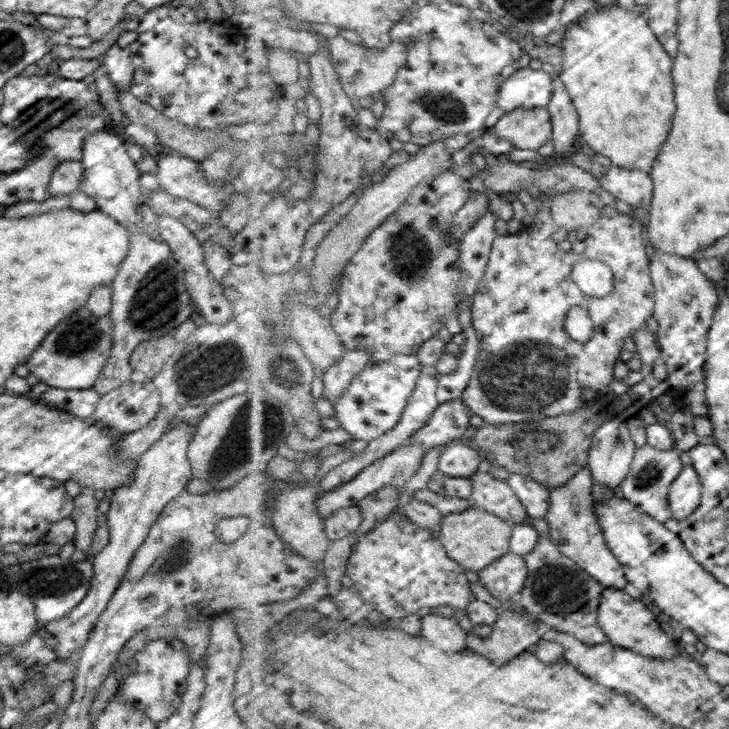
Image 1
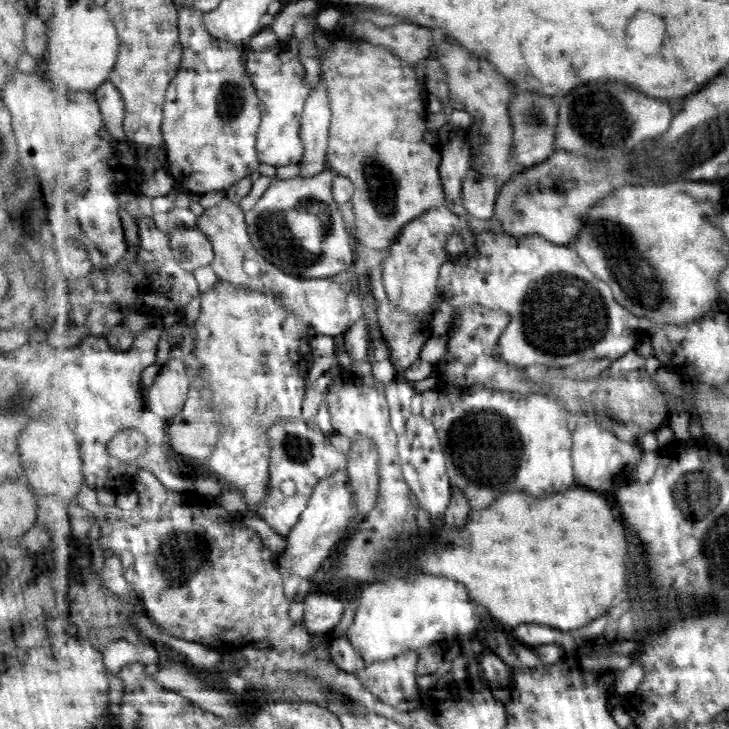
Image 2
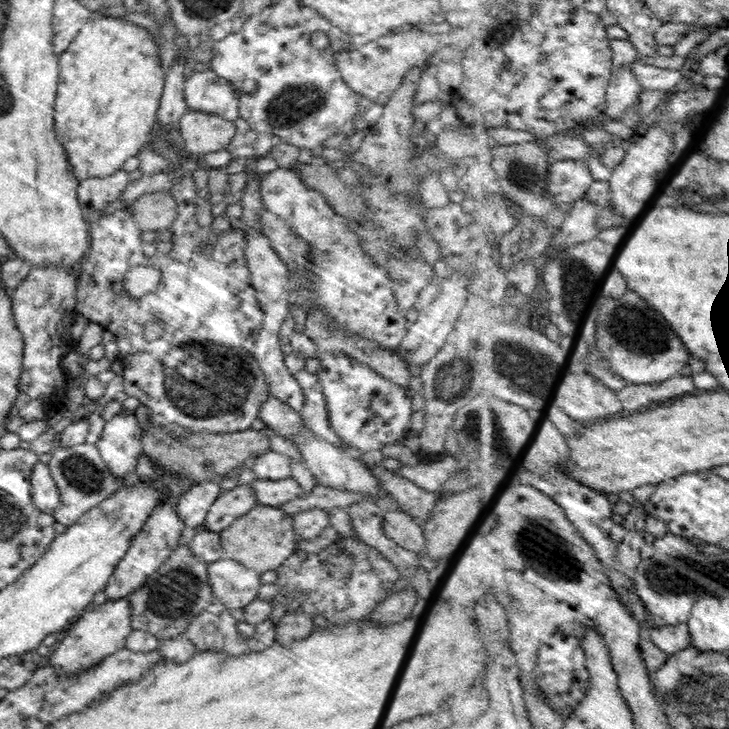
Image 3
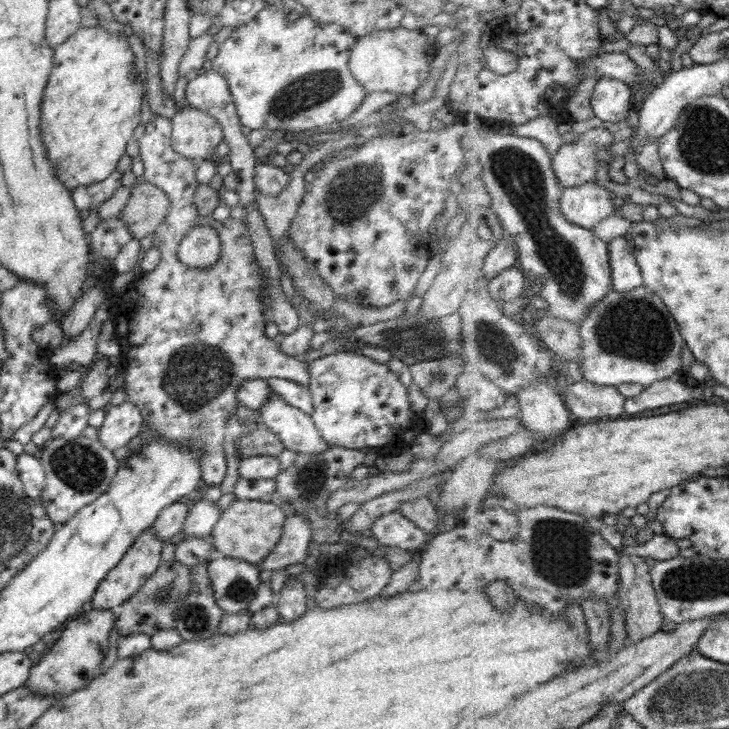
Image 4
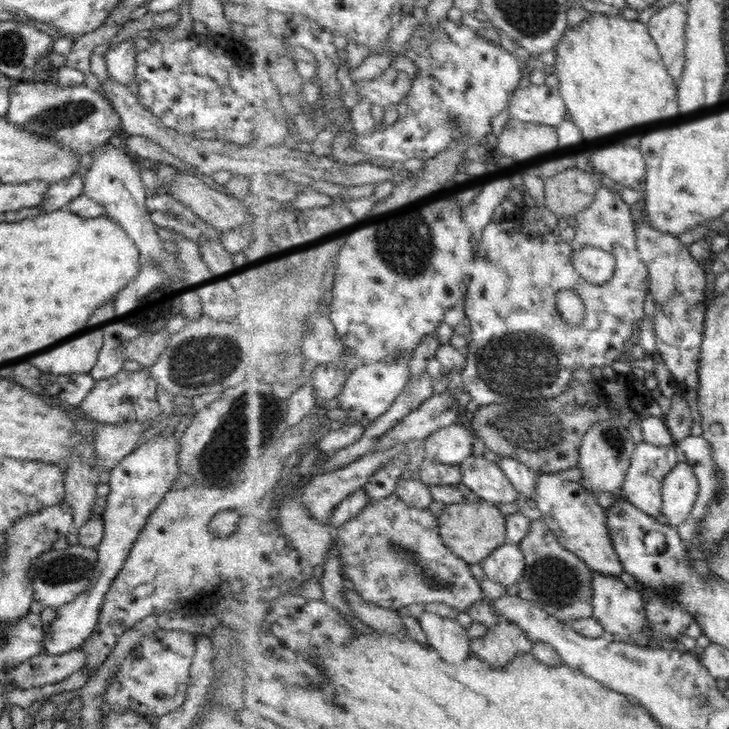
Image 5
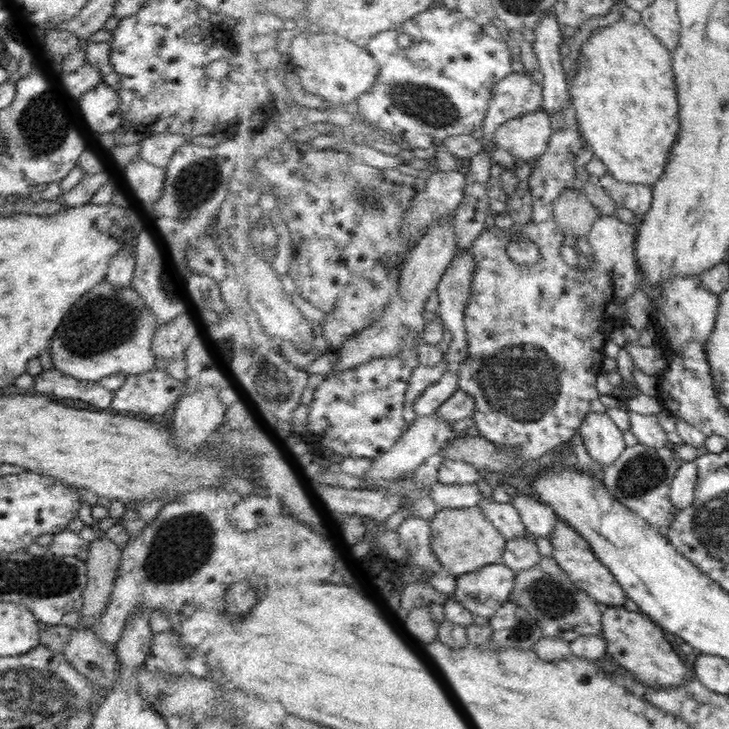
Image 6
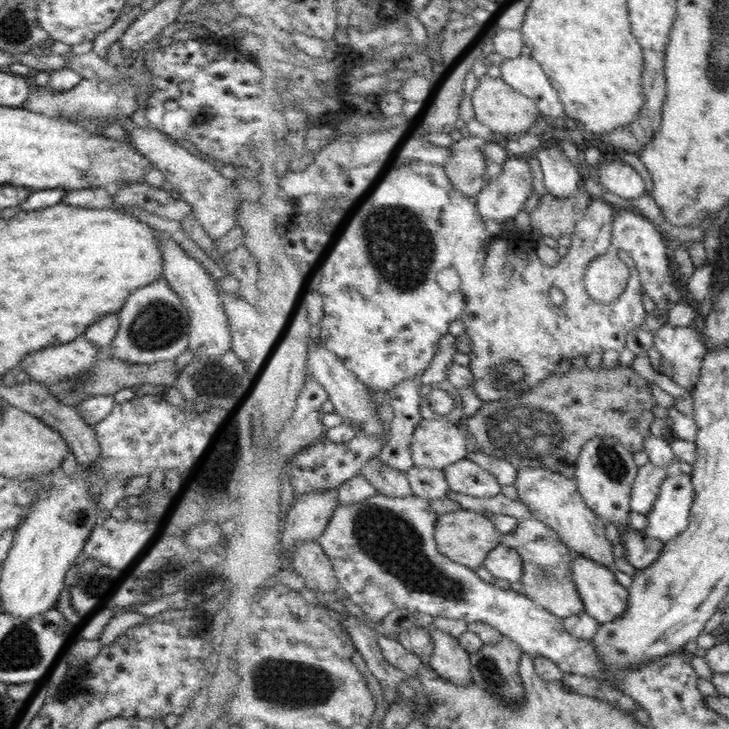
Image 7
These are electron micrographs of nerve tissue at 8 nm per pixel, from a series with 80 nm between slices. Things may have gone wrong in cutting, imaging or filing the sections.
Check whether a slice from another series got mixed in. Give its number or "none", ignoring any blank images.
2

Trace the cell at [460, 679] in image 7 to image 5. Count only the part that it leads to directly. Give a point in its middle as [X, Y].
[451, 639]

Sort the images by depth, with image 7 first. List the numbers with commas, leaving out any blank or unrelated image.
7, 5, 1, 3, 6, 4

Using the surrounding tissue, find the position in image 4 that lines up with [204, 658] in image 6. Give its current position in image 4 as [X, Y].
[536, 666]

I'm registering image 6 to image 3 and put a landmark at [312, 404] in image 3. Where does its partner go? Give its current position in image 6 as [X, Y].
[414, 406]

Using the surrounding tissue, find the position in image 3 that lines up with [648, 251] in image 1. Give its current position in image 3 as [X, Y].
[83, 253]

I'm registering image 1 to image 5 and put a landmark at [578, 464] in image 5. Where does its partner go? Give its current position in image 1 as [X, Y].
[581, 473]

